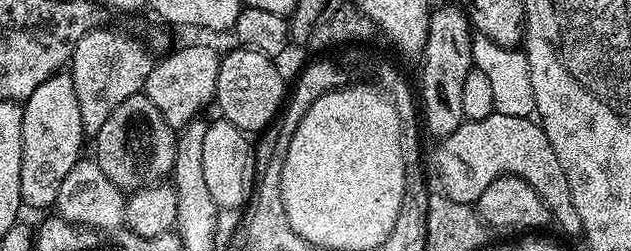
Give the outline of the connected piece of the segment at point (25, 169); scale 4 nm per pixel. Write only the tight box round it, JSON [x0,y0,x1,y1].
[21,72,85,210]

